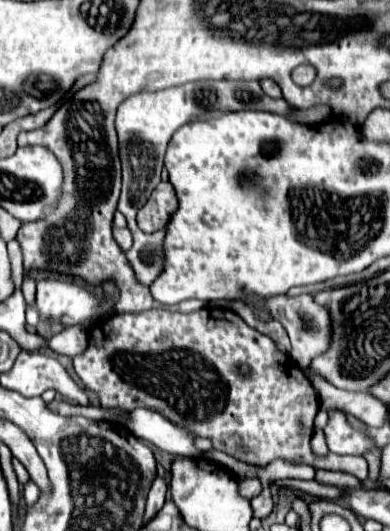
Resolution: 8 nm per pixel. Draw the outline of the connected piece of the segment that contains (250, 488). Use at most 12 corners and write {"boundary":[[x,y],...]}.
{"boundary":[[239,479],[243,497],[253,499],[261,491],[257,479]]}

